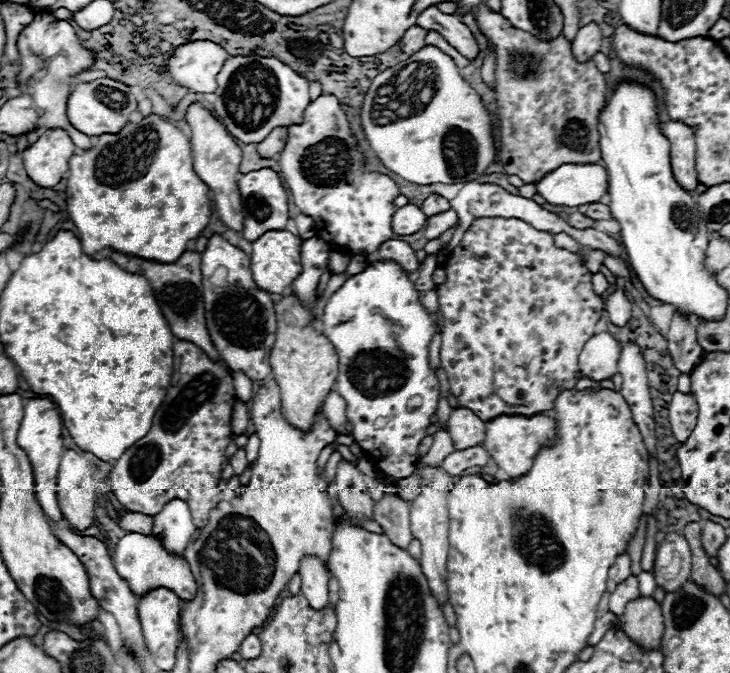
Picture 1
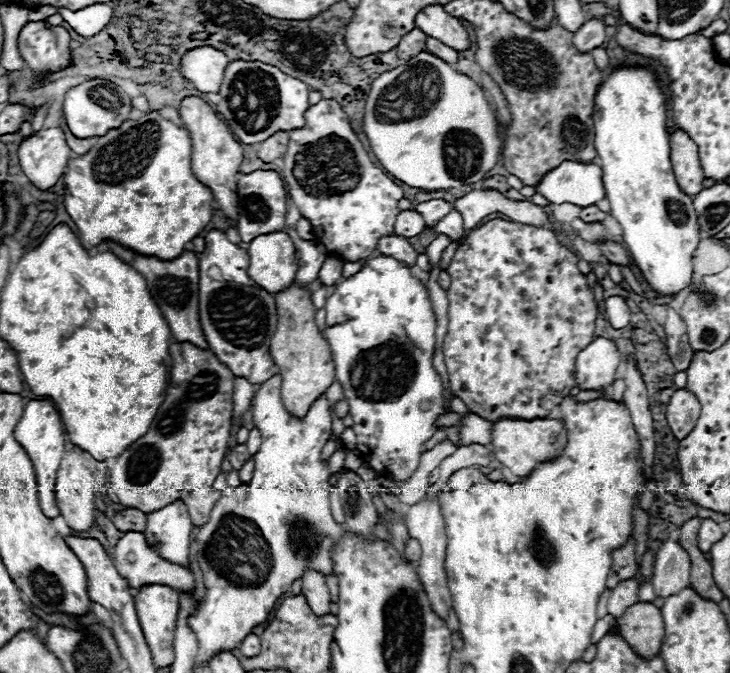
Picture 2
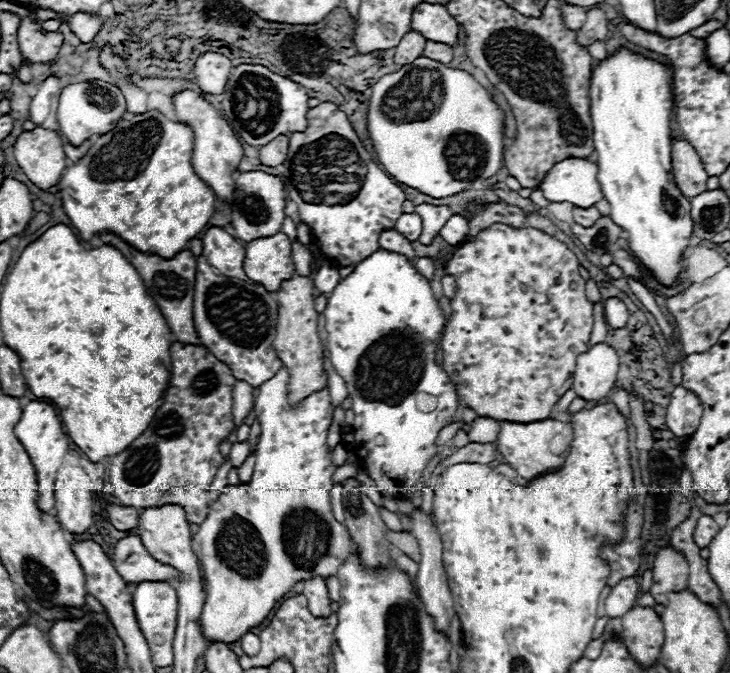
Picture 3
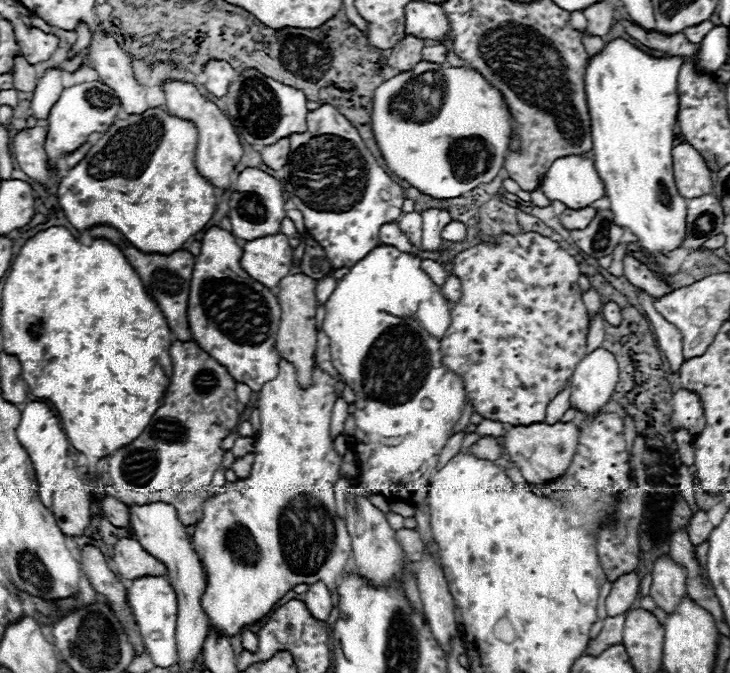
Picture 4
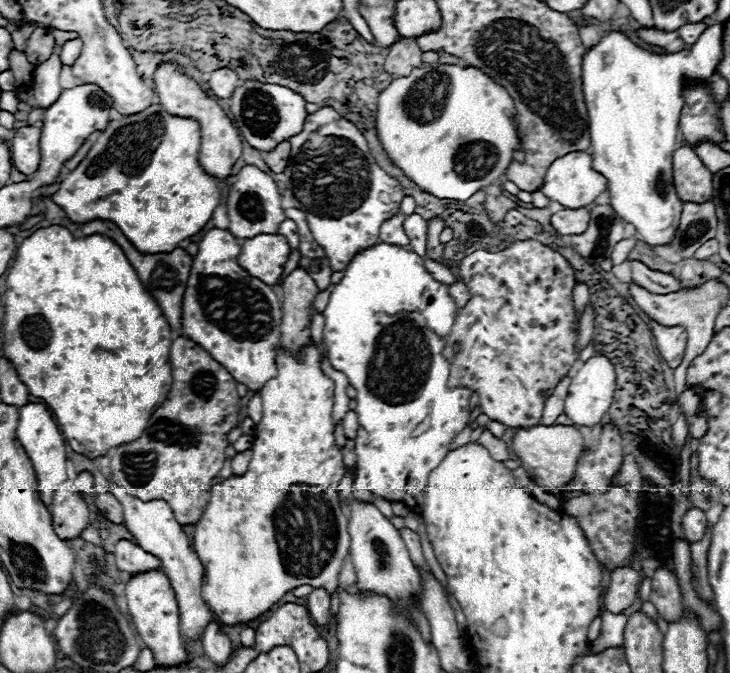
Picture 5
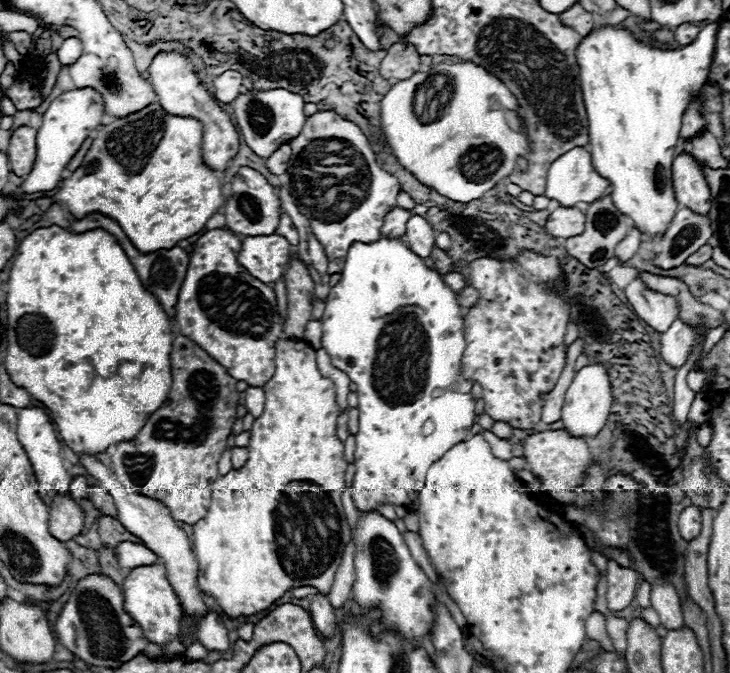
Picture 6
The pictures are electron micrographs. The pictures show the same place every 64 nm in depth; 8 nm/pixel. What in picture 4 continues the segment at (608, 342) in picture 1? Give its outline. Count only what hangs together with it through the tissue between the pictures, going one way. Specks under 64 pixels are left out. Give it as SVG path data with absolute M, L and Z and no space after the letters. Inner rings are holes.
M598 348L586 354L570 380L570 406L576 406L580 414L592 416L604 408L612 398L618 382L618 362L612 352Z

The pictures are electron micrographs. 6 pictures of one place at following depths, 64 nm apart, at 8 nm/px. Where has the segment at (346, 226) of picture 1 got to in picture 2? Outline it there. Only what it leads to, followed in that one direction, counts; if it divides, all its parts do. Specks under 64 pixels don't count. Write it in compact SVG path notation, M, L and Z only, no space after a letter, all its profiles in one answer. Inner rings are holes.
M322 98L318 104L312 104L304 112L306 124L304 128L290 130L288 150L282 158L282 178L288 196L298 206L300 214L310 220L316 238L326 246L330 254L342 256L346 262L356 262L368 258L376 248L382 236L394 234L394 220L400 212L398 200L404 198L404 192L398 184L394 184L380 168L376 168L368 152L362 148L358 136L354 134L348 116L342 106L332 98Z

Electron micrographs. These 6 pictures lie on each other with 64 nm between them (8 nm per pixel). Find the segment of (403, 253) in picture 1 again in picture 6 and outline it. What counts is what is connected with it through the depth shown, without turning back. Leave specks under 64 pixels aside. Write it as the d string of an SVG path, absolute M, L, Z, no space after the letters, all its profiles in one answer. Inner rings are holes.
M394 208L388 212L388 216L384 218L384 226L380 230L380 234L384 238L402 238L406 234L406 222L412 216L412 212L402 210L402 208Z

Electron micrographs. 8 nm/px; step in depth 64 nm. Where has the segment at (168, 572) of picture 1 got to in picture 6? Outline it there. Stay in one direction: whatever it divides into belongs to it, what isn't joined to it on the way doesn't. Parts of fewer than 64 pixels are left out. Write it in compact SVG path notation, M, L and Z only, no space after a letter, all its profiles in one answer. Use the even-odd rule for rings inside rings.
M120 542L116 548L116 558L118 558L118 564L120 568L128 568L128 570L134 570L138 566L152 566L158 562L158 556L148 550L146 546L142 544L134 544L134 542Z

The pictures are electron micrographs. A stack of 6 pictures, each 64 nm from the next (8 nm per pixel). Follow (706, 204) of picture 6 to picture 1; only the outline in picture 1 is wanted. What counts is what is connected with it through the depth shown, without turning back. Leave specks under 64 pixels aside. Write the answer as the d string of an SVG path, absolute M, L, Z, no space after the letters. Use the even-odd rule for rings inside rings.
M668 120L662 124L662 134L670 140L672 146L672 170L678 184L686 190L694 190L698 186L696 178L696 144L692 136L692 128L680 120Z

